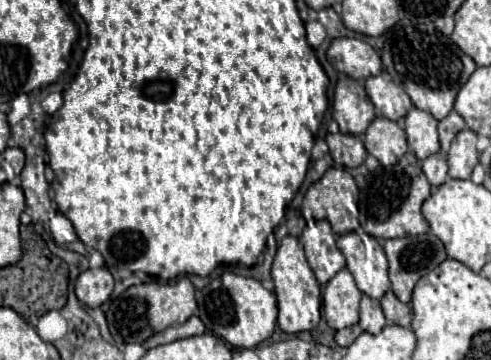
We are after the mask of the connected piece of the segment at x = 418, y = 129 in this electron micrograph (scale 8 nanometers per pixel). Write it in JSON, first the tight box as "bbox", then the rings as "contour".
{"bbox":[405,108,441,160],"contour":[[[413,108],[405,116],[405,132],[409,140],[409,148],[413,148],[415,156],[425,160],[431,154],[437,154],[441,150],[439,136],[437,136],[437,120],[423,110]]]}

